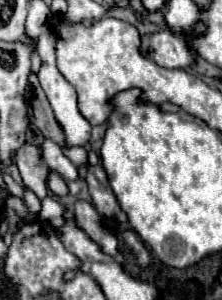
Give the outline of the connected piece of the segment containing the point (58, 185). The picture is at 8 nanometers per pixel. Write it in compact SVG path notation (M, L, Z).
M49 173L47 185L49 185L49 189L51 189L53 193L57 193L57 195L67 195L67 185L65 185L65 181L61 179L59 173Z

